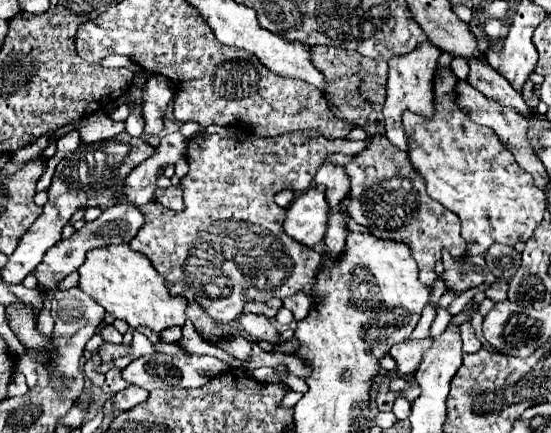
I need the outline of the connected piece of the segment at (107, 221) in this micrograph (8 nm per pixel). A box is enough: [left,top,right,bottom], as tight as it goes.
[36,202,145,290]

